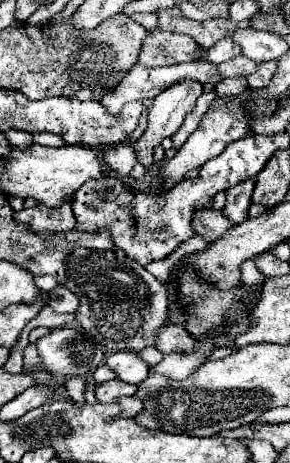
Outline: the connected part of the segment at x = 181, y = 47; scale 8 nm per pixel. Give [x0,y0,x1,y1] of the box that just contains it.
[138,30,198,66]

